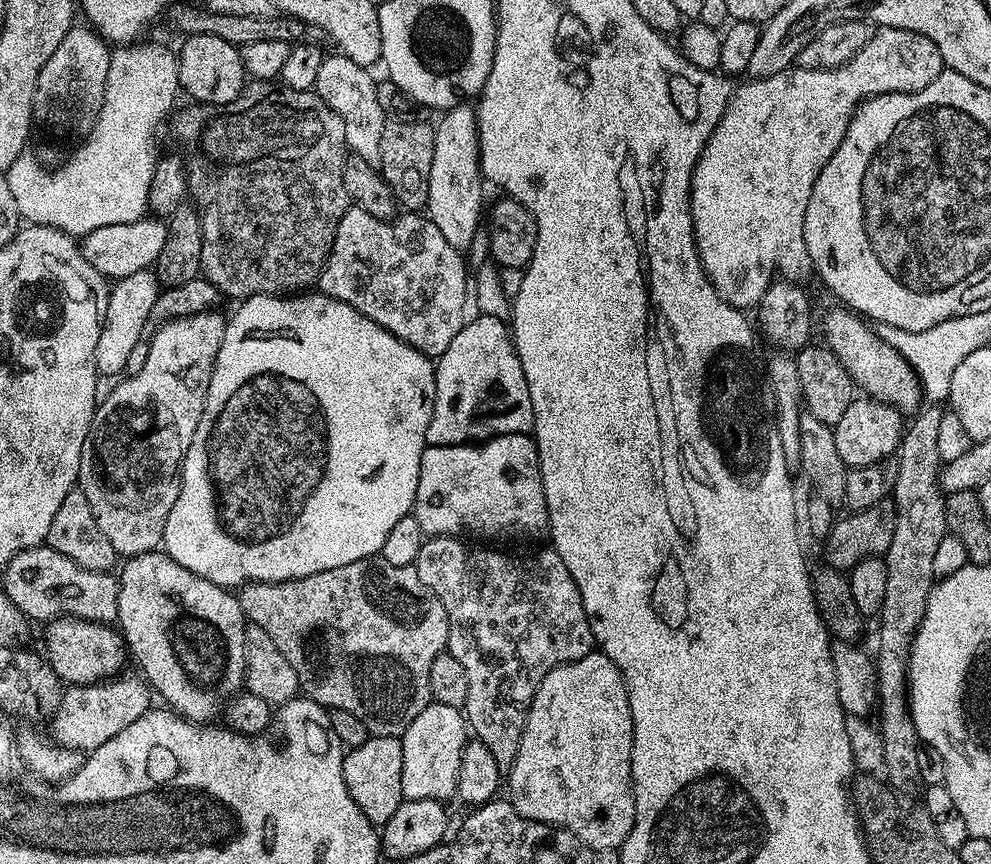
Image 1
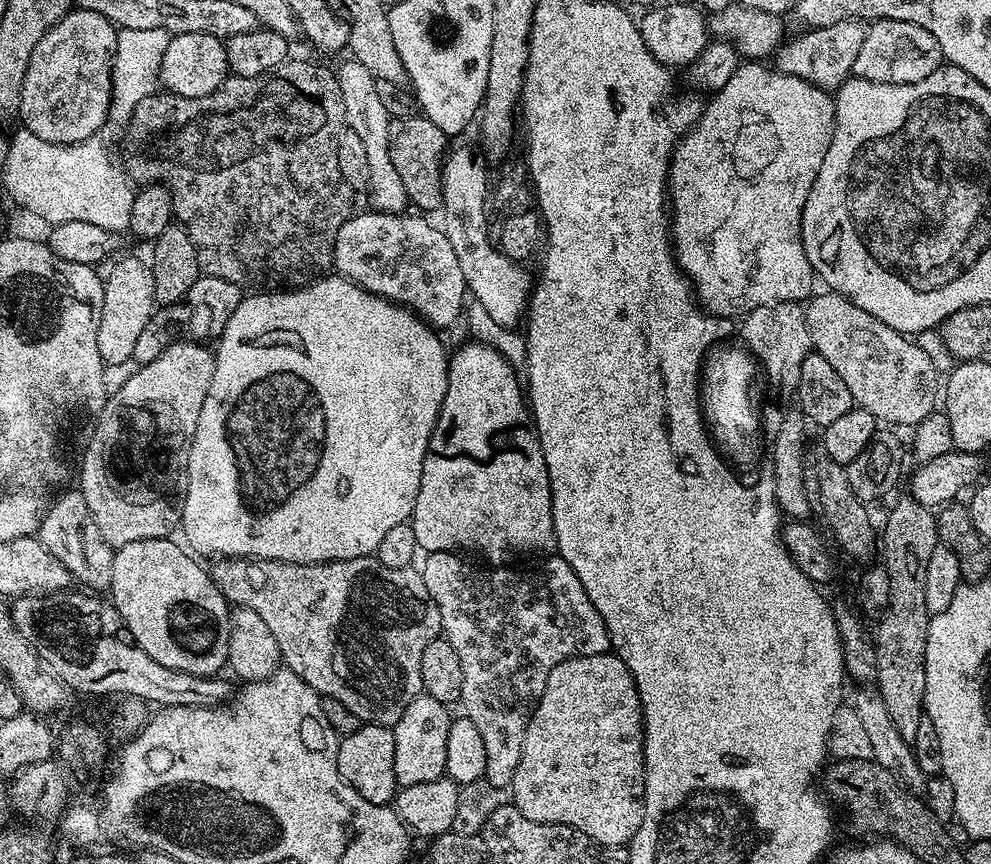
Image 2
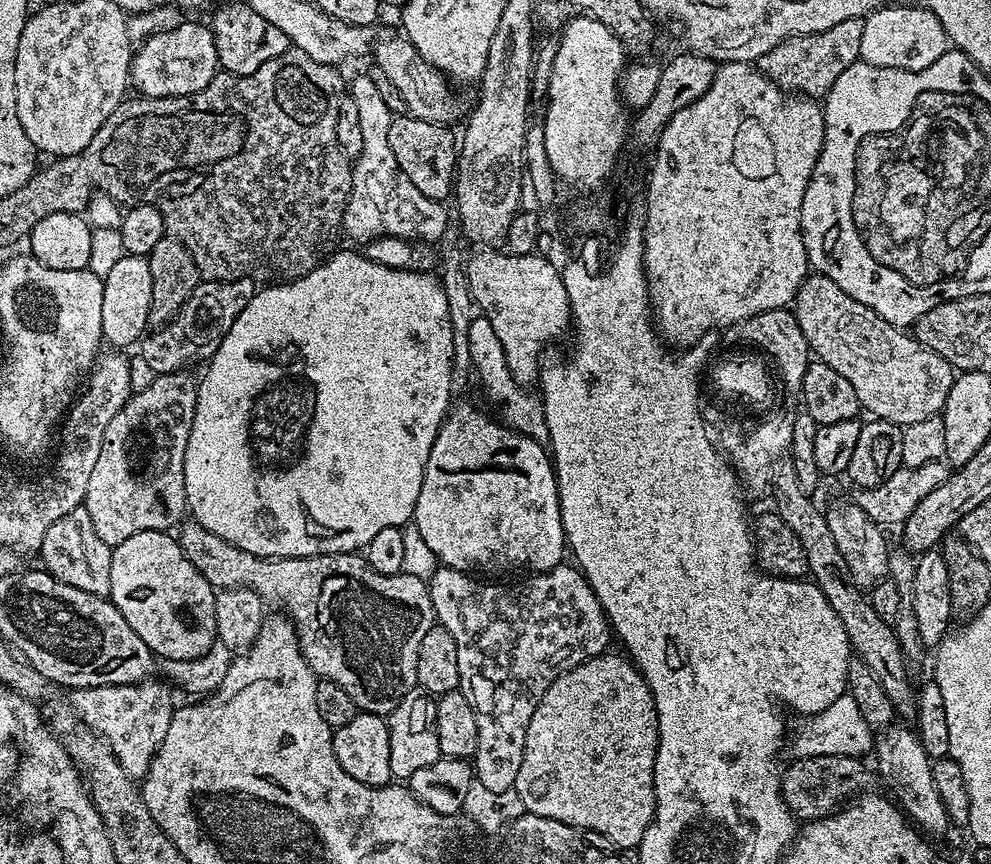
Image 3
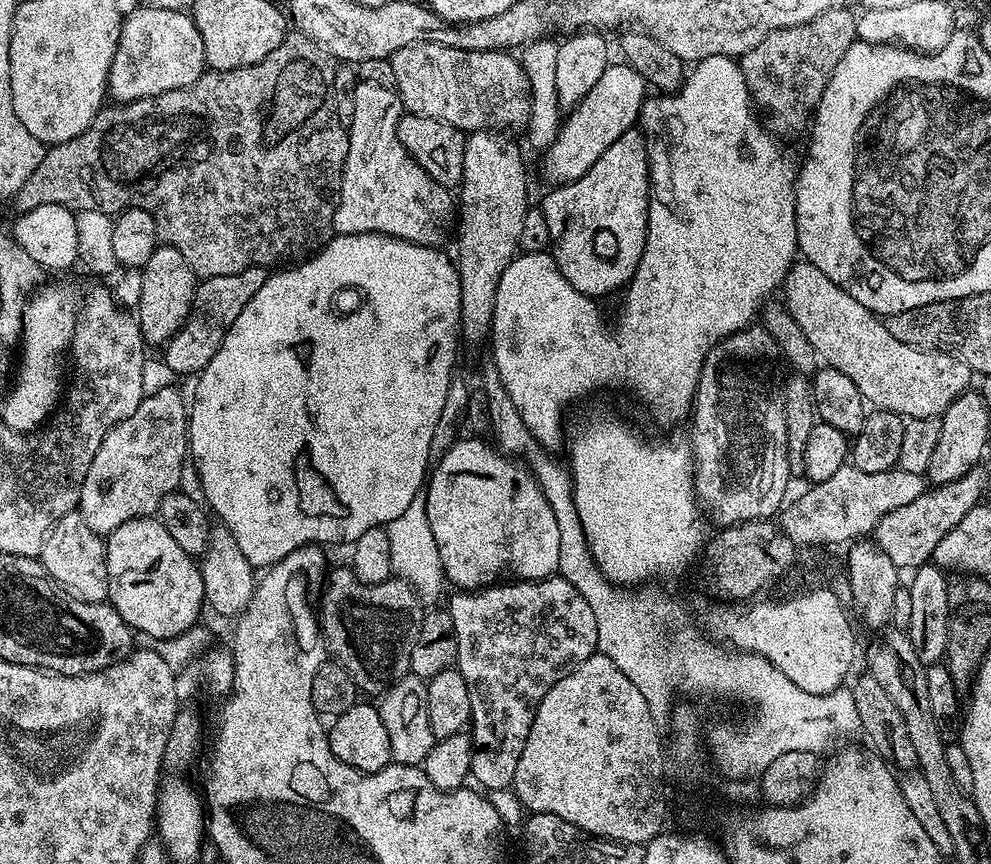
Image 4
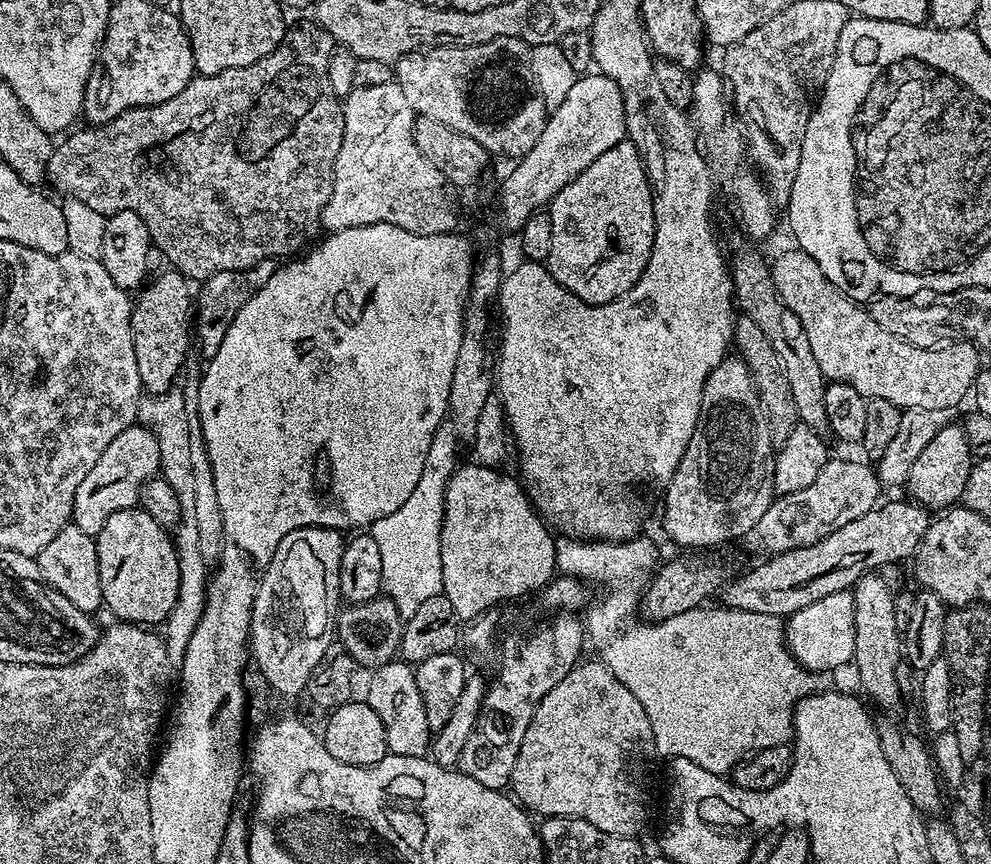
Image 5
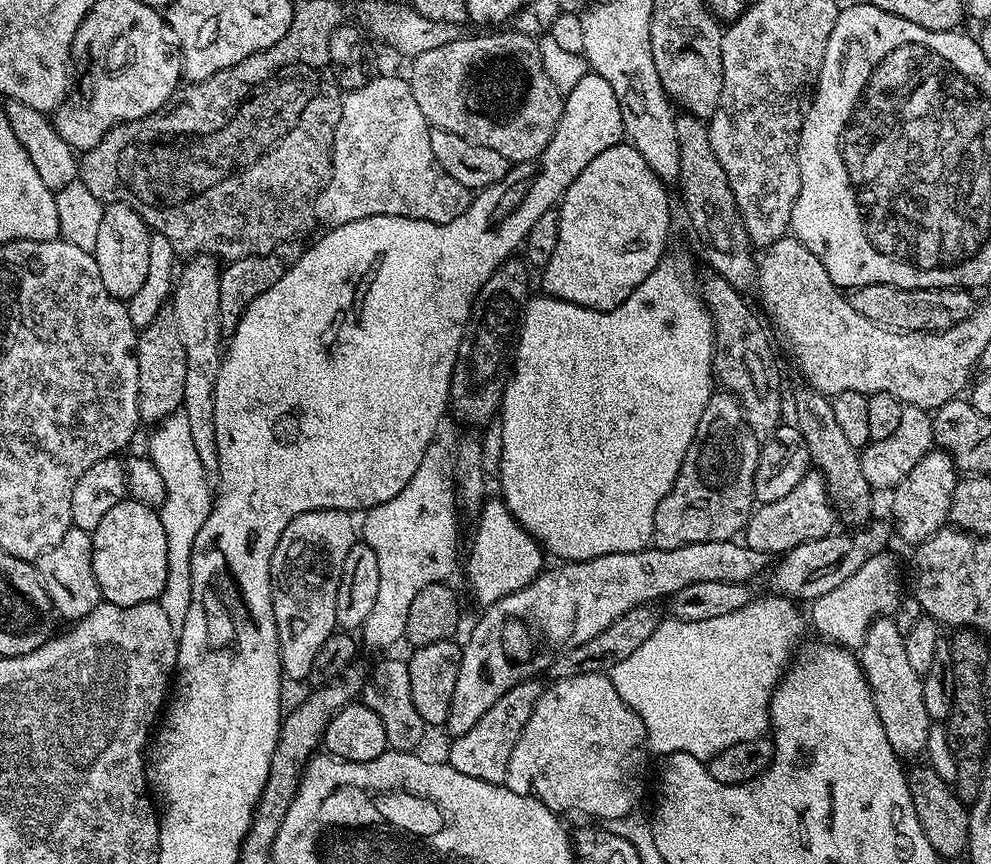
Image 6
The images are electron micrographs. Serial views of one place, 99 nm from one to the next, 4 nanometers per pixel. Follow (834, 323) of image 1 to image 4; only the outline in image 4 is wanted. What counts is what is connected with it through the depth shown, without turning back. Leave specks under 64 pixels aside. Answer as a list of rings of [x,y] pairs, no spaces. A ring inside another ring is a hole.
[[[797,259],[786,274],[783,292],[788,313],[802,326],[802,334],[814,346],[817,357],[827,367],[842,370],[873,409],[905,418],[939,418],[954,398],[969,391],[974,373],[965,360],[943,350],[922,352],[898,342],[881,317],[866,310],[862,302],[854,302],[842,286],[830,282],[810,261]]]

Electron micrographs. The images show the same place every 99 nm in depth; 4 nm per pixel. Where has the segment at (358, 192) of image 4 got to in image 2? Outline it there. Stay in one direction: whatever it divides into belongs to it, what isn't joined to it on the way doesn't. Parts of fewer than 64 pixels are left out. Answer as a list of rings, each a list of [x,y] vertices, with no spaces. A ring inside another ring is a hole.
[[[348,58],[341,68],[335,69],[336,81],[342,90],[344,103],[344,119],[347,127],[356,131],[359,147],[364,149],[364,161],[368,163],[368,186],[366,195],[373,209],[378,212],[403,213],[410,201],[406,194],[406,186],[402,186],[402,178],[398,178],[398,170],[394,170],[394,162],[390,162],[388,149],[388,122],[386,106],[382,106],[378,98],[376,77],[362,62]]]

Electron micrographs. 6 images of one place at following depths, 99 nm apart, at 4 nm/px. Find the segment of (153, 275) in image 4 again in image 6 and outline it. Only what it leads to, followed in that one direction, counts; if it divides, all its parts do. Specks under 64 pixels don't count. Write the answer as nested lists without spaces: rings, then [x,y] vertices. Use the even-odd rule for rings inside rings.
[[[170,310],[162,311],[150,322],[150,326],[139,329],[136,337],[138,358],[138,414],[145,425],[155,426],[171,414],[181,411],[186,394],[186,350],[182,350],[182,338],[178,334],[178,322]]]

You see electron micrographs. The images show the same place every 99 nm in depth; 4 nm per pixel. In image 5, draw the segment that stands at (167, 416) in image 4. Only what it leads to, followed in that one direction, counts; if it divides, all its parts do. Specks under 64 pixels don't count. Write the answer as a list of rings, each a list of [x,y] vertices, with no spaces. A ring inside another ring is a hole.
[[[133,426],[122,430],[122,434],[118,434],[118,438],[114,438],[114,442],[106,446],[106,450],[102,450],[102,458],[94,462],[94,470],[90,470],[86,478],[82,478],[82,486],[78,486],[78,494],[74,494],[71,523],[76,524],[78,530],[83,530],[85,534],[96,536],[102,530],[102,526],[106,526],[106,518],[110,518],[110,514],[118,514],[118,510],[126,510],[139,505],[142,486],[147,480],[153,479],[159,470],[160,451],[156,436],[151,430],[143,426]]]

